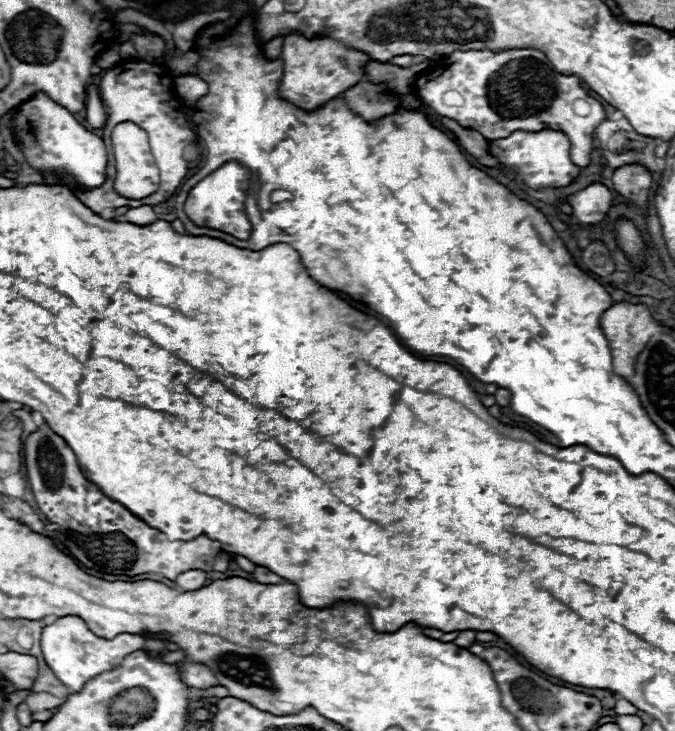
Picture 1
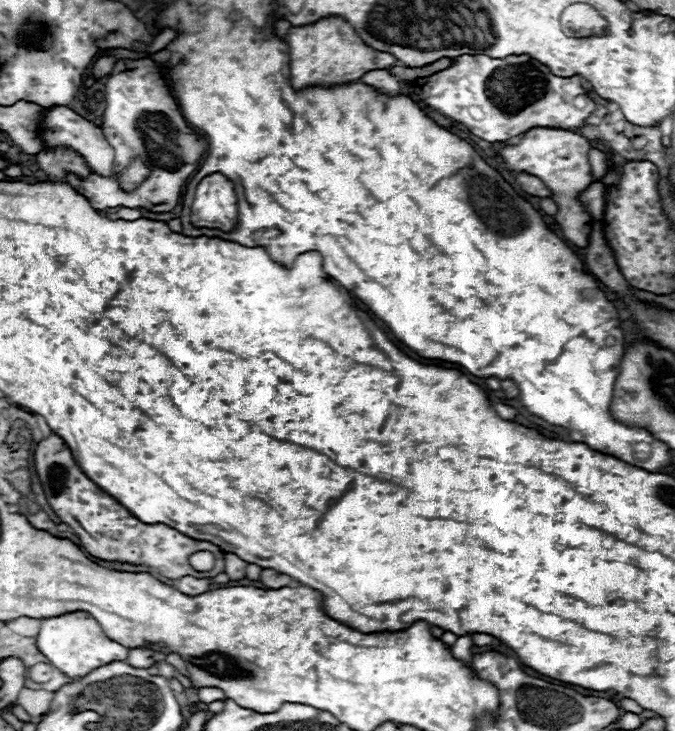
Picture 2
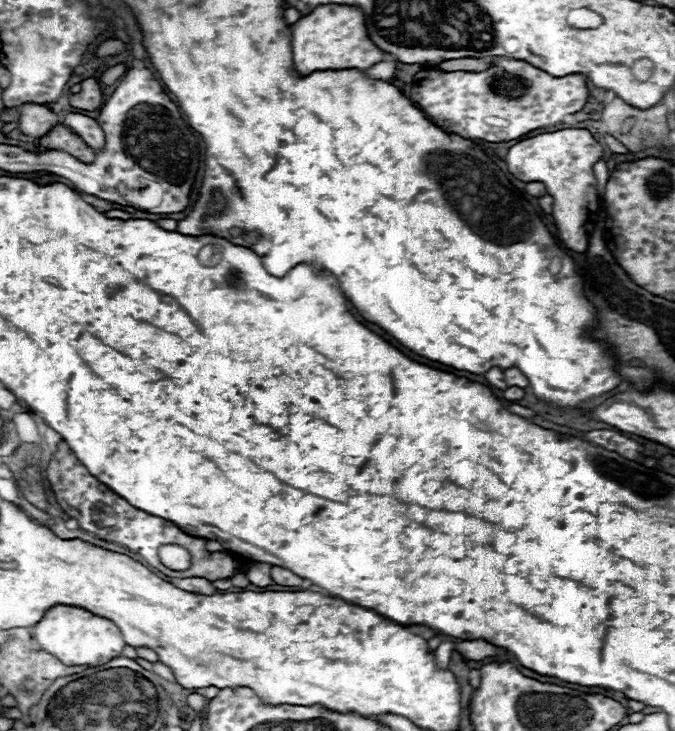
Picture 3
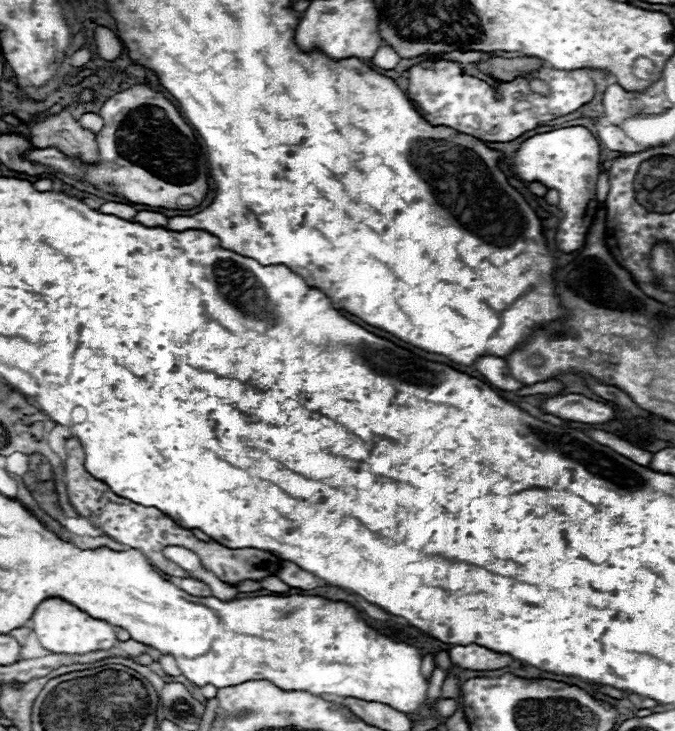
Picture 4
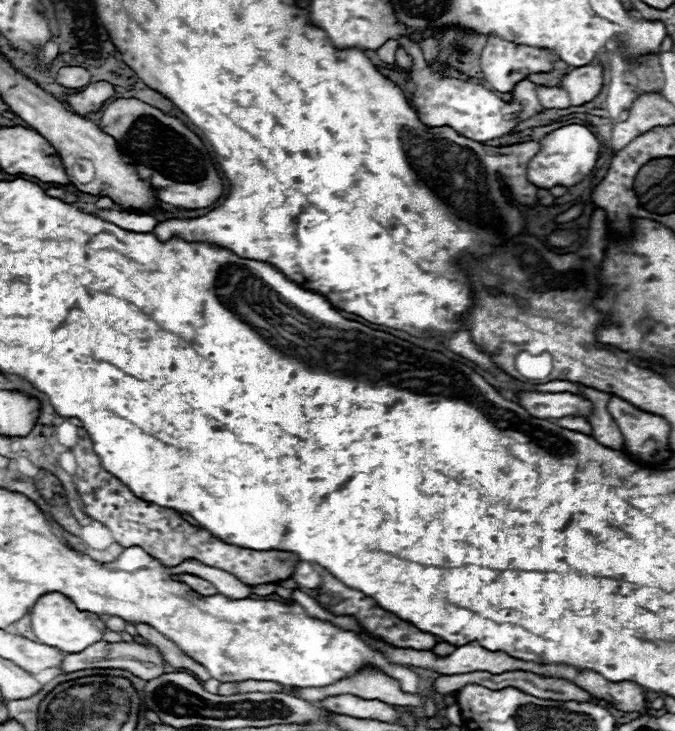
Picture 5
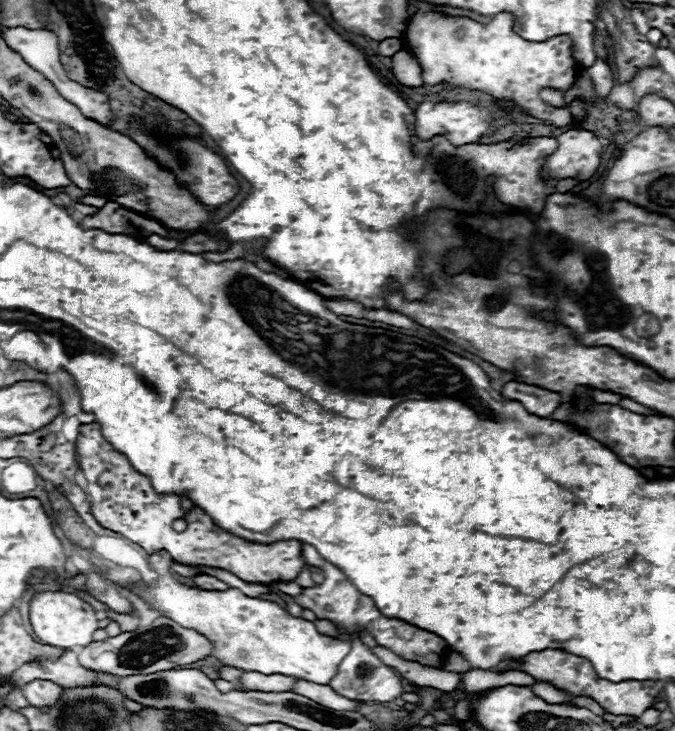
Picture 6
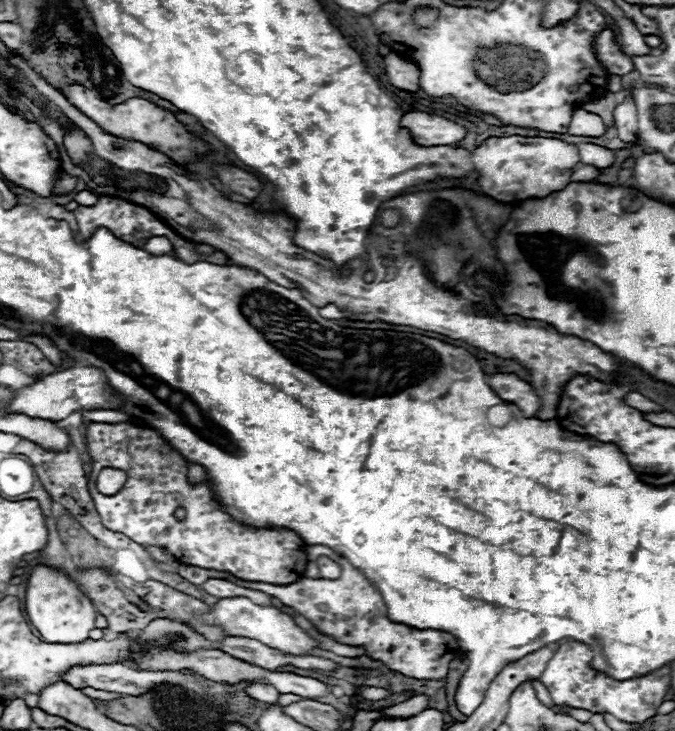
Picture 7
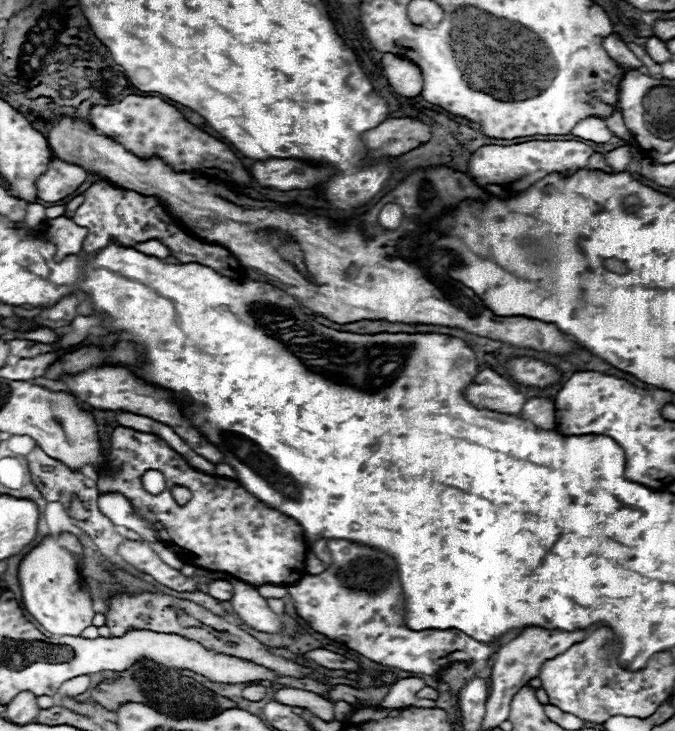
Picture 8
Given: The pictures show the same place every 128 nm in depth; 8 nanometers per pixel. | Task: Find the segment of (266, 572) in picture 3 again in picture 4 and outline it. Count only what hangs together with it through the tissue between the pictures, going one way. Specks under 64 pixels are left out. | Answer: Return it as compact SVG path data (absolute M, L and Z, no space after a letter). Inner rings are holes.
M270 576L270 578L266 578L266 580L262 580L260 582L262 584L262 588L266 588L266 590L272 590L275 593L287 593L290 590L290 586L288 584L284 584L280 578L276 578L276 576Z

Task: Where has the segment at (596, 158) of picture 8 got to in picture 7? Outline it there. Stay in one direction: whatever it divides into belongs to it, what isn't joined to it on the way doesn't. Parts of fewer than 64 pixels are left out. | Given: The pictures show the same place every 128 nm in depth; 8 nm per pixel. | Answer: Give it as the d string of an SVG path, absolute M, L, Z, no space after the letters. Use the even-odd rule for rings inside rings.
M580 164L576 170L574 170L574 174L572 174L572 182L590 182L590 180L594 180L594 178L598 178L600 176L600 170L596 168L596 166L588 166L588 164Z

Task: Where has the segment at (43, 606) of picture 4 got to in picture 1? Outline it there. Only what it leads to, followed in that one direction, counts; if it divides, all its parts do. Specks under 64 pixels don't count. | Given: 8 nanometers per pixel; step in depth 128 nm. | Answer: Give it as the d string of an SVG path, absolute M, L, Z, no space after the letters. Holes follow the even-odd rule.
M66 616L66 618L58 618L56 622L44 626L42 638L40 638L40 648L42 648L42 656L44 656L46 664L56 674L56 678L64 686L68 686L72 692L78 692L92 676L120 666L122 660L128 654L140 650L144 646L144 642L146 642L144 636L134 636L134 634L120 634L114 640L104 640L104 638L98 638L86 626L86 622L82 618Z

